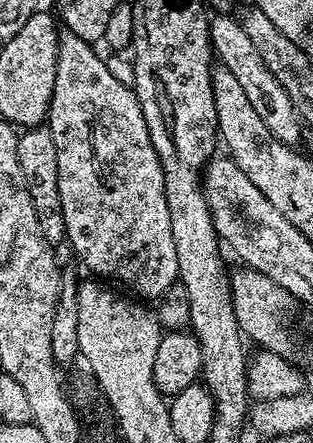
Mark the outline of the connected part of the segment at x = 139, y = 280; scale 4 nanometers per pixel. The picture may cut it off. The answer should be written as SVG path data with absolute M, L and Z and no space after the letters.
M60 30L57 77L45 126L53 133L53 145L57 145L57 169L65 173L59 181L61 209L65 213L67 230L65 239L68 244L71 242L76 257L92 271L92 276L103 281L116 279L128 287L128 292L147 301L158 300L170 292L167 290L171 286L176 286L179 278L161 161L153 149L149 125L145 125L145 113L141 113L134 90L128 84L126 87L103 64L102 57L95 50L92 44L77 37L77 33Z

